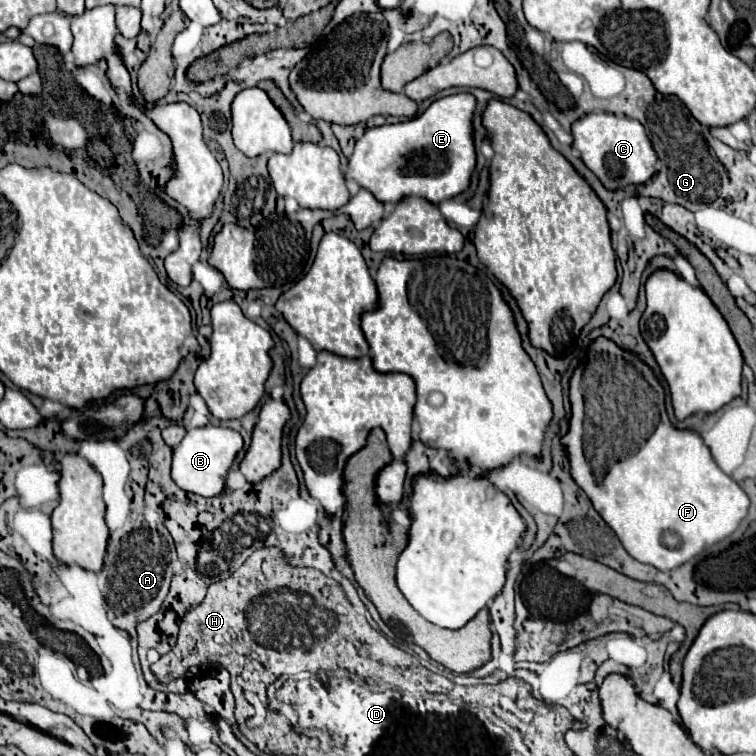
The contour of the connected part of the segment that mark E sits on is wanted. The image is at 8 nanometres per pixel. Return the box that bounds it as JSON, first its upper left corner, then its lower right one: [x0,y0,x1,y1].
[346,92,476,204]

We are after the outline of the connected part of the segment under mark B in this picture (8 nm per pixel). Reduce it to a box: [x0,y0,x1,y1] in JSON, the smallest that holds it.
[172,424,242,496]

